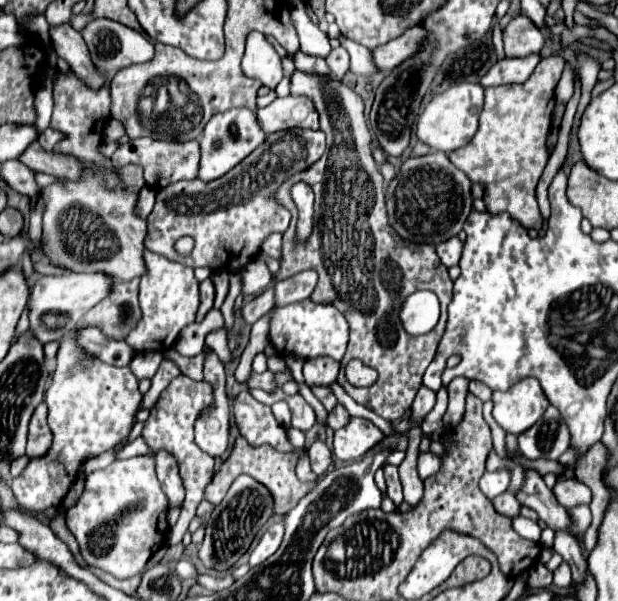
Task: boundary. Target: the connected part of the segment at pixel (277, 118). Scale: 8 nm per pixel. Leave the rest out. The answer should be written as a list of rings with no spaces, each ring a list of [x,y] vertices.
[[[290,94],[286,98],[276,98],[266,108],[256,108],[256,118],[258,118],[260,128],[266,134],[278,132],[284,128],[294,128],[294,126],[302,126],[310,130],[320,128],[318,112],[314,104],[310,102],[310,98],[306,96]]]

